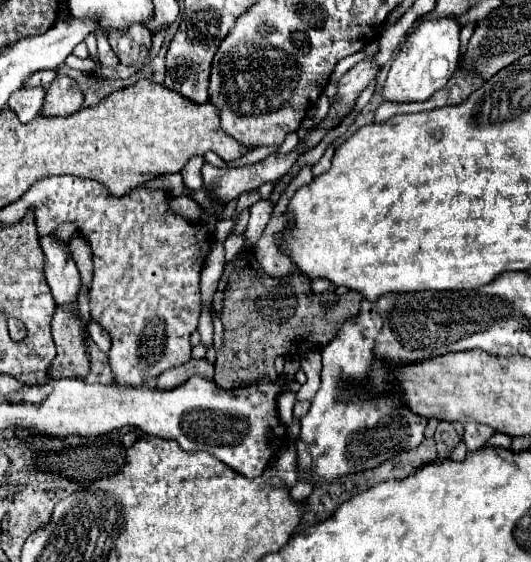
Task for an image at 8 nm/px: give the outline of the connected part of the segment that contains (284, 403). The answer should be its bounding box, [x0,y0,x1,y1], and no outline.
[279,392,295,424]

